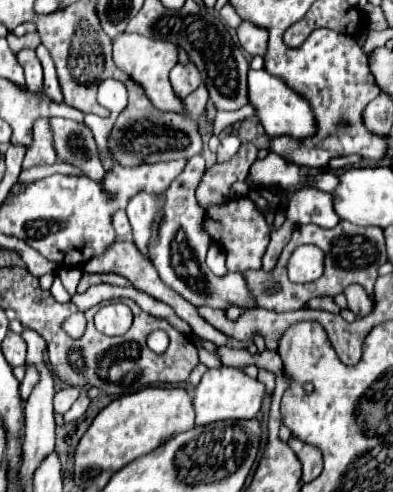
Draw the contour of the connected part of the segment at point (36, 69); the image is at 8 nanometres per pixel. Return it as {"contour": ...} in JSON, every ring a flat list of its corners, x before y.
{"contour":[[26,49,22,53,16,55,18,63,24,67,24,73,26,73,26,85,34,89,40,89,42,87,42,65,36,57,36,53,32,49]]}

